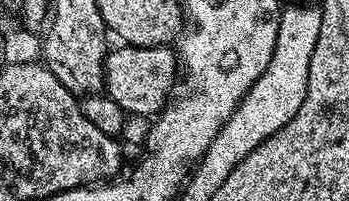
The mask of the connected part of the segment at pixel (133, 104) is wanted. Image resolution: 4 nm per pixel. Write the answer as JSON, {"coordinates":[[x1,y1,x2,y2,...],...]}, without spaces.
{"coordinates":[[117,45,105,56,104,79,106,96,115,100,127,115,160,114,167,104,179,77,179,58,170,46]]}

